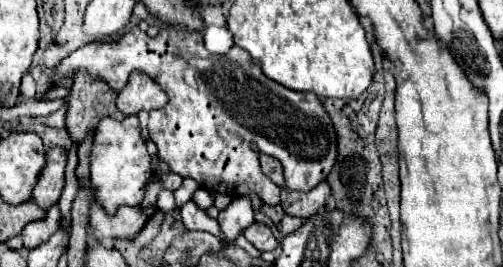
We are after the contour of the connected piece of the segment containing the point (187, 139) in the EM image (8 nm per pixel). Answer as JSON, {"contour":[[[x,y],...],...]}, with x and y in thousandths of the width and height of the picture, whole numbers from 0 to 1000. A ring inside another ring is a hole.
{"contour":[[[262,105],[231,157],[179,157],[159,187],[131,210],[103,270],[103,315],[111,292],[147,292],[151,262],[175,262],[187,292],[207,300],[219,330],[239,341],[254,307],[258,270],[278,262],[302,285],[306,307],[334,352],[334,390],[310,419],[298,419],[294,502],[314,554],[314,584],[334,614],[338,644],[358,652],[362,667],[390,674],[417,727],[453,727],[461,742],[489,734],[493,719],[517,727],[525,764],[557,757],[557,704],[525,659],[517,607],[509,607],[509,569],[497,539],[513,547],[513,569],[545,584],[565,622],[565,674],[577,712],[612,719],[632,682],[640,682],[656,629],[668,607],[668,502],[660,449],[652,442],[640,382],[620,345],[584,345],[561,315],[529,292],[521,255],[497,202],[473,172],[461,172],[449,202],[421,202],[410,187],[406,150],[394,120],[358,120],[358,112],[318,112],[310,142],[298,142],[278,105]]]}

